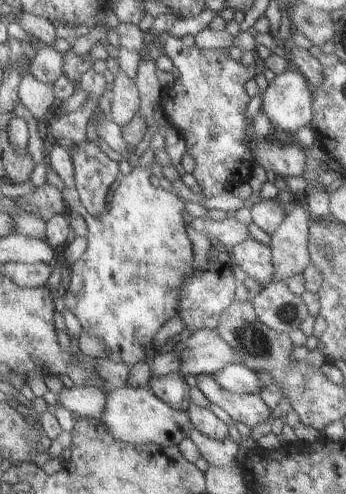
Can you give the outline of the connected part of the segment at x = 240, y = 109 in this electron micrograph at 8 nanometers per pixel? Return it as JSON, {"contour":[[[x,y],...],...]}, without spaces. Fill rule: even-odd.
{"contour":[[[170,33],[160,34],[157,39],[180,71],[175,82],[162,89],[158,103],[162,105],[167,121],[181,132],[194,160],[193,176],[205,197],[232,191],[237,184],[249,179],[256,164],[270,172],[305,176],[305,149],[290,142],[297,142],[295,138],[286,140],[272,132],[259,142],[255,140],[254,121],[249,124],[246,120],[251,98],[244,90],[244,84],[255,77],[255,67],[245,67],[241,61],[233,60],[226,49],[200,48],[195,43],[187,45],[182,38],[173,37]]]}

